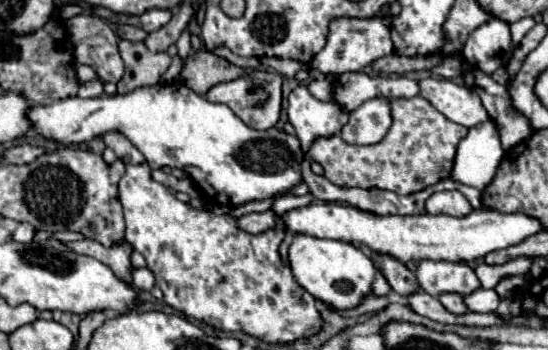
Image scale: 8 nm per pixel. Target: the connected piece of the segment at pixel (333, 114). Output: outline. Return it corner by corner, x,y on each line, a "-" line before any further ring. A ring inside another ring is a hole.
305,85
295,87
289,93
289,121
295,127
297,137
301,139
301,147
307,151
311,141
317,137
331,137
339,133
339,129
347,123
349,113
337,105
335,101
323,103
317,101

